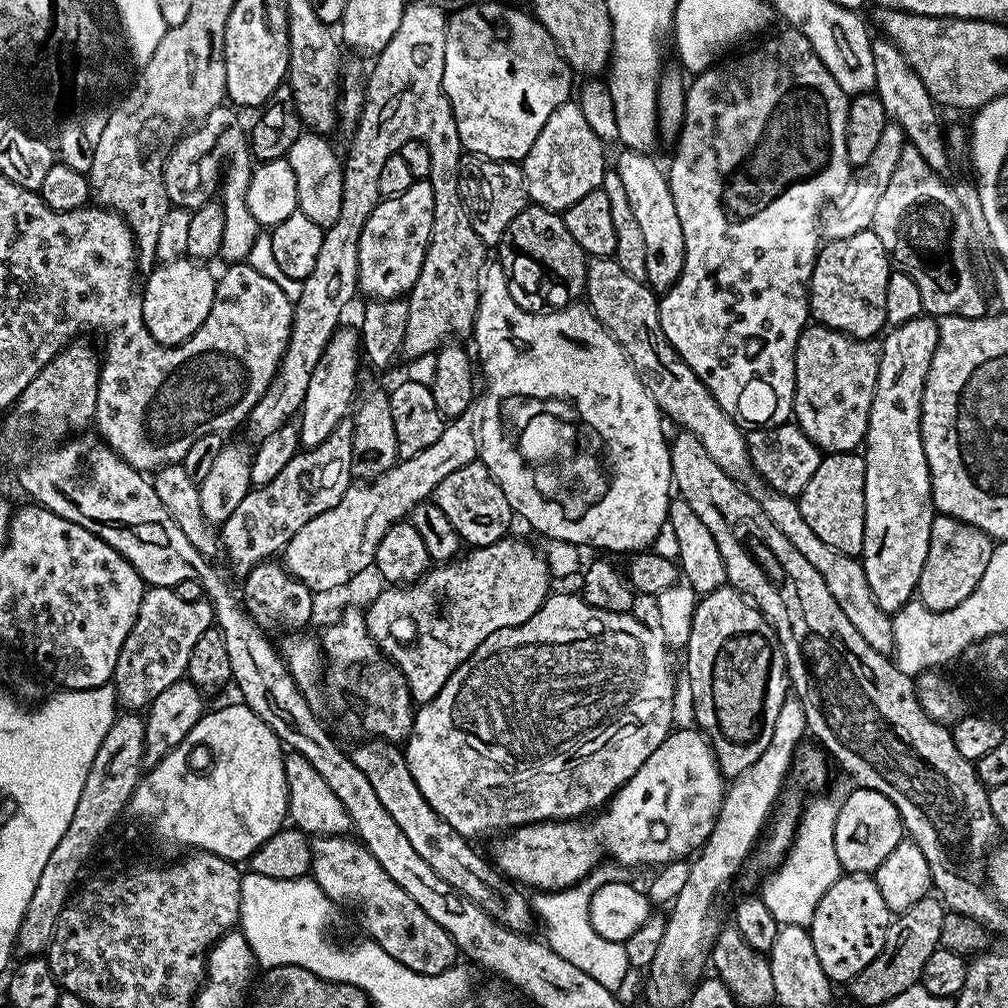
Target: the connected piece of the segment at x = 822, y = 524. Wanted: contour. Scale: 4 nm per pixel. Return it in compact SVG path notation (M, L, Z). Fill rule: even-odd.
M859 451L834 452L821 459L814 478L806 482L801 490L798 503L802 518L806 518L810 530L847 556L859 557L864 551L864 515L866 498L864 497L864 457Z

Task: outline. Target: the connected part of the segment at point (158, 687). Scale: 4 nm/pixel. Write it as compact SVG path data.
M149 587L142 598L138 618L119 651L112 679L121 707L130 712L145 709L168 686L183 679L187 673L190 652L214 623L215 612L210 600L201 598L187 602L177 596L175 589Z

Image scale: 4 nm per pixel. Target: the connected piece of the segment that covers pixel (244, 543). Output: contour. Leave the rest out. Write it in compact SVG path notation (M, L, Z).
M346 418L322 442L313 448L304 448L297 452L286 466L269 484L253 487L238 502L234 514L226 518L219 529L218 540L222 552L228 555L228 564L240 578L248 575L254 566L265 563L275 554L283 553L284 547L306 526L318 518L318 514L326 514L338 502L342 502L342 494L354 483L352 475L352 422Z

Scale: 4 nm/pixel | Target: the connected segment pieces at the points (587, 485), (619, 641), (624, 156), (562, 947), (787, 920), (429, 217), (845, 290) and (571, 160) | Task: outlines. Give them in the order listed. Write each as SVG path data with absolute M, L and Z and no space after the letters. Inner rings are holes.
M492 262L485 267L483 271L483 279L480 285L480 301L477 306L476 323L474 329L474 339L476 338L476 352L474 348L474 356L477 361L484 363L484 380L488 385L483 385L482 392L484 396L484 409L481 410L481 420L478 420L478 460L479 463L485 464L490 470L492 477L498 482L498 486L502 486L502 494L506 494L506 502L510 502L513 513L517 517L520 516L533 528L536 532L541 532L544 538L554 540L565 540L577 546L585 546L589 544L592 548L605 548L608 552L628 552L627 554L635 554L653 547L652 544L660 536L660 531L665 531L668 523L668 501L670 493L673 491L674 485L672 482L672 453L670 451L669 441L664 440L664 424L662 413L658 405L654 402L654 398L650 398L650 394L646 390L646 386L642 386L642 382L638 378L638 374L632 369L632 364L628 361L628 356L620 348L620 343L613 338L610 333L604 329L598 317L593 316L591 311L583 303L577 302L569 304L568 307L559 310L545 310L543 312L528 312L522 306L518 306L514 302L514 298L510 298L508 293L508 279L504 277L504 270L499 263Z
M553 591L529 620L490 634L490 638L486 638L486 642L482 642L482 646L478 646L478 650L474 650L474 654L470 654L470 658L466 658L466 662L462 662L462 666L450 674L446 686L438 690L434 699L415 709L412 732L402 748L404 757L410 766L410 774L414 774L414 782L418 782L418 790L422 790L422 798L426 798L432 809L443 820L450 822L458 834L475 838L487 832L504 834L524 824L540 824L543 820L587 817L603 808L625 782L638 774L638 766L642 766L642 762L646 762L646 758L650 758L650 754L662 746L674 728L672 699L676 696L676 684L672 681L669 649L655 627L647 628L634 617L627 612L611 612L590 606L579 594L571 596L568 592Z
M621 151L614 164L618 178L630 197L634 218L642 229L646 241L646 283L657 293L667 292L678 278L682 278L682 266L686 266L686 238L682 238L682 222L678 222L678 206L674 206L674 194L668 185L663 167L659 168L647 152Z
M604 862L593 868L591 874L585 876L579 884L554 892L540 890L530 900L533 913L538 917L539 923L540 920L544 923L544 928L548 931L546 943L558 954L562 954L566 962L571 962L573 966L578 966L580 970L590 974L594 982L613 990L620 990L628 972L630 973L626 950L621 941L607 940L599 936L590 922L588 911L593 894L603 884L623 884L629 879L628 872L629 869L623 864Z
M816 800L813 804L805 803L802 808L800 825L796 828L796 836L793 838L792 845L788 853L784 856L784 861L771 873L772 876L764 884L762 895L768 901L770 914L781 926L802 926L808 928L814 918L814 910L818 910L818 902L822 902L822 894L834 886L842 875L842 869L838 862L838 850L834 850L834 826L836 825L836 813L838 811L837 801Z
M426 178L413 179L406 194L381 199L363 217L356 242L355 275L360 275L360 288L365 297L394 300L408 294L418 282L423 259L434 223L434 195Z
M871 230L850 234L850 238L827 241L816 255L814 270L808 283L811 319L826 328L845 332L859 340L879 337L888 324L886 282L889 271L886 250L882 250L878 234Z
M579 103L558 106L554 114L546 118L546 126L542 126L538 138L534 138L534 146L530 146L522 161L529 201L558 213L574 206L578 198L586 198L586 194L603 185L606 171L604 152L605 145L601 144L594 130L590 130Z

